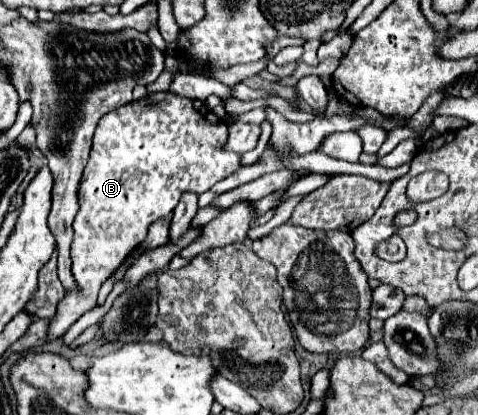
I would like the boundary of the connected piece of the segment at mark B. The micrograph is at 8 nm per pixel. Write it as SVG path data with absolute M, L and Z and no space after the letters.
M170 91L150 93L144 99L118 107L100 119L92 139L90 161L80 183L80 211L74 219L74 241L70 255L76 289L68 291L66 297L58 303L56 315L50 321L46 341L60 339L86 311L96 307L96 297L102 283L146 239L150 223L174 211L184 191L200 195L240 169L240 155L222 149L226 137L226 123L216 117L202 101L186 99Z

